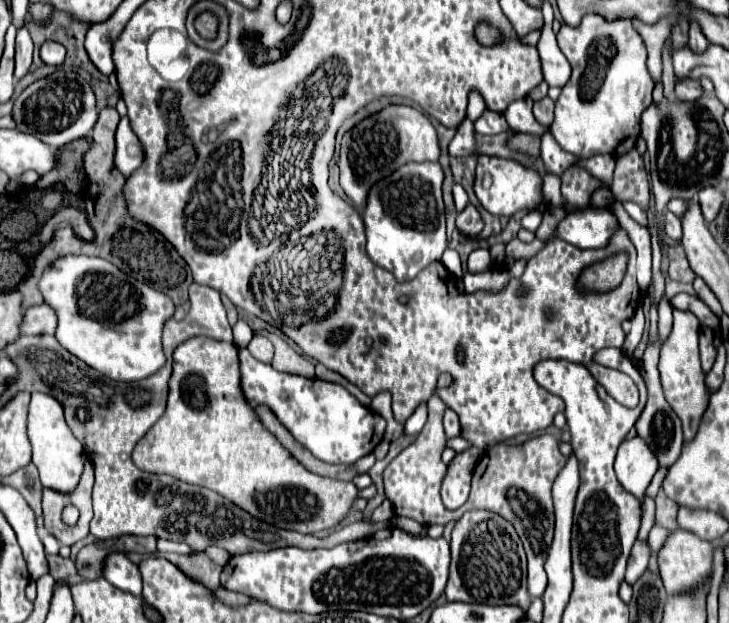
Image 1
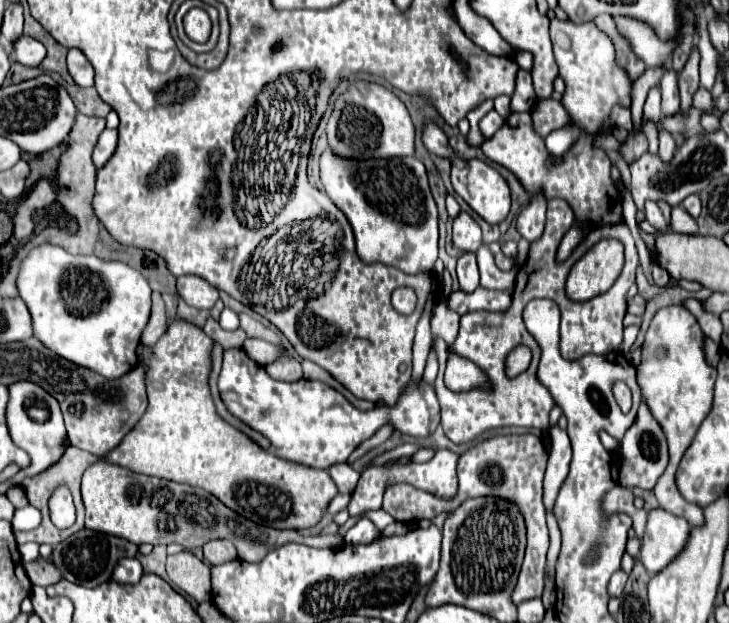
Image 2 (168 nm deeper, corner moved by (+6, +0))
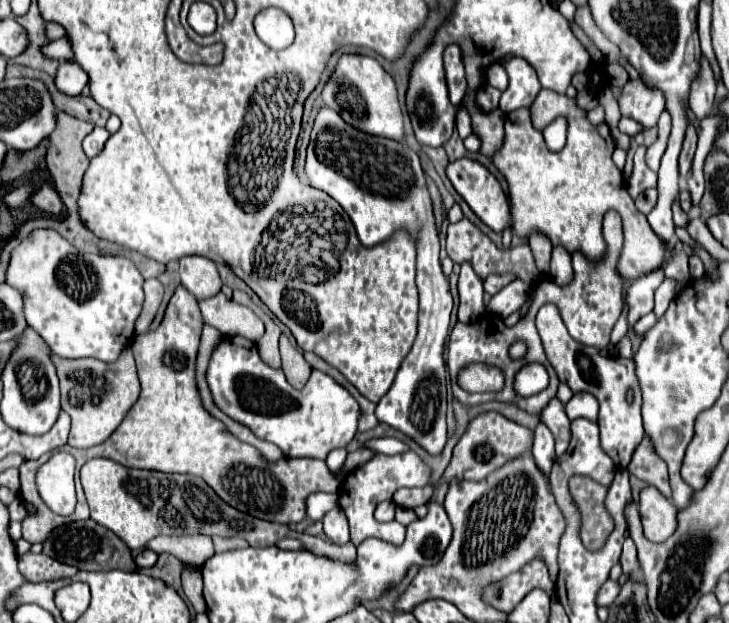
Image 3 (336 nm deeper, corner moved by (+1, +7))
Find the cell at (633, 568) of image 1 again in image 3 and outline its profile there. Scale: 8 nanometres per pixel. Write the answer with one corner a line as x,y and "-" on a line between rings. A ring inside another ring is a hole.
607,579
597,593
597,607
609,607
617,595
619,595
619,583

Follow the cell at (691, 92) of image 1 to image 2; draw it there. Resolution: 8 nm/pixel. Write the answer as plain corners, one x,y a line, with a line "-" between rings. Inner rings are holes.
698,88
698,92
694,92
694,106
700,108
700,110
712,110
712,98
710,98
710,92
706,88

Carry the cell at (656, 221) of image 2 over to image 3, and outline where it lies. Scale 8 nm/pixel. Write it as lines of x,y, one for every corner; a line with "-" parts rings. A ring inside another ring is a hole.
645,189
645,191
641,191
639,197
635,199
635,207
637,207
637,211
641,211
643,215
647,215
647,213
653,209
655,201
657,201
657,191
655,191
655,189

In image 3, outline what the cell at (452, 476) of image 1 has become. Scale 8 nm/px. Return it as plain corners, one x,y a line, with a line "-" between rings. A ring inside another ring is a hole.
413,451
399,453
399,455
373,455
367,463
351,471
345,477
345,481
341,481
341,487
339,487
339,507
347,515
349,529
351,529
351,543
357,547
361,541
369,537
377,537
393,545
401,545
405,541
406,526
396,520
379,523
375,521
373,511
381,501
391,501
393,493
399,487
425,487
429,481
429,475
431,475
429,467

